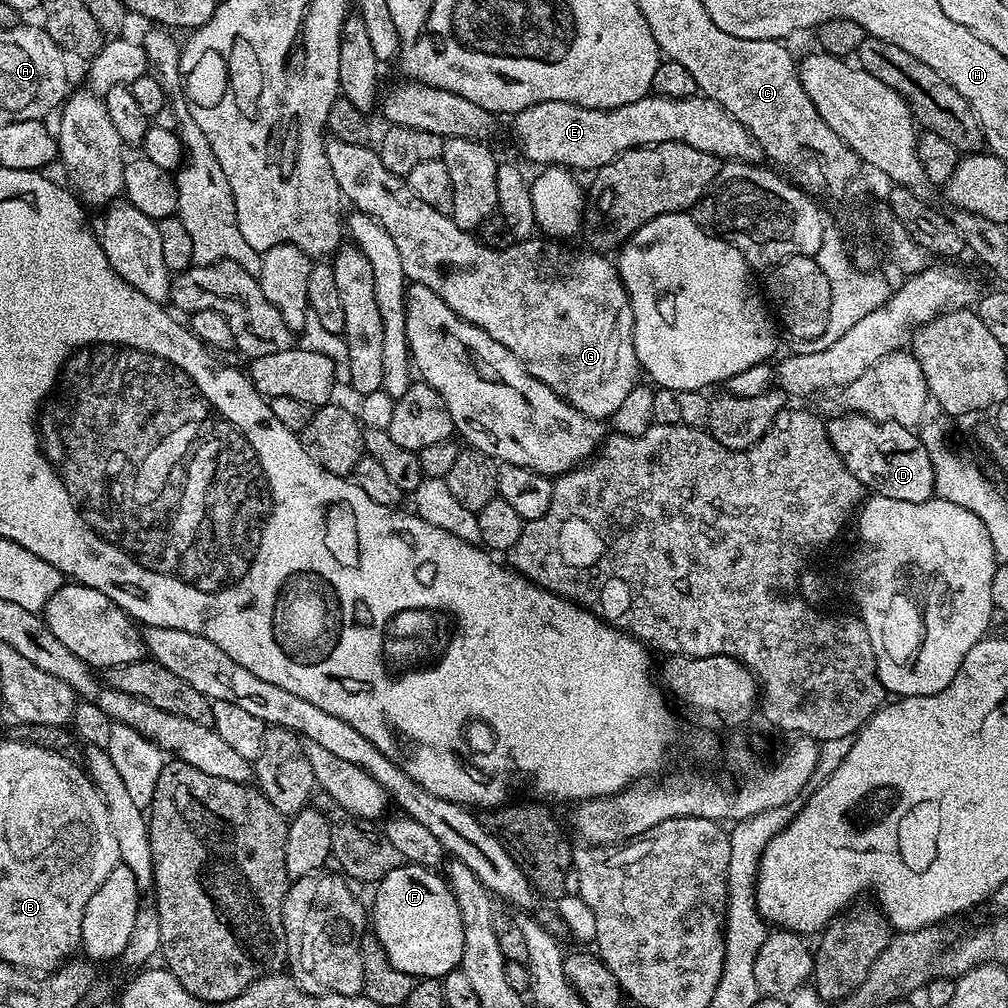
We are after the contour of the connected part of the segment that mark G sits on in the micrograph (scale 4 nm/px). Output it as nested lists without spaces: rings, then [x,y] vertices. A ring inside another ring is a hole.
[[[328,138],[325,139],[324,149],[326,158],[334,170],[334,178],[338,181],[341,197],[345,201],[352,200],[351,207],[355,211],[370,214],[370,218],[374,218],[374,222],[385,227],[386,234],[390,234],[390,238],[398,250],[398,255],[402,257],[404,275],[411,283],[430,286],[430,290],[434,290],[434,294],[438,294],[438,298],[442,298],[442,302],[446,302],[446,306],[450,306],[450,310],[454,310],[454,314],[458,314],[466,322],[486,330],[486,334],[490,334],[490,338],[502,342],[502,346],[506,346],[506,350],[510,350],[510,354],[514,354],[514,358],[518,358],[522,362],[522,366],[529,374],[538,378],[538,382],[550,386],[550,390],[554,390],[554,394],[558,394],[567,404],[574,406],[574,410],[586,414],[592,420],[601,422],[607,421],[607,416],[608,419],[615,417],[618,406],[622,406],[622,402],[626,402],[627,396],[630,395],[630,390],[634,390],[638,386],[639,380],[636,379],[642,376],[642,369],[634,346],[632,303],[628,300],[628,291],[624,289],[619,267],[613,261],[611,264],[608,261],[611,259],[607,255],[595,250],[583,252],[580,248],[567,248],[564,242],[557,242],[552,238],[521,240],[513,242],[509,248],[488,248],[471,231],[456,225],[451,216],[434,210],[434,206],[430,206],[427,202],[422,202],[422,198],[418,198],[418,194],[414,194],[414,190],[410,190],[405,177],[395,176],[390,170],[386,170],[386,166],[382,166],[382,158],[375,147]]]

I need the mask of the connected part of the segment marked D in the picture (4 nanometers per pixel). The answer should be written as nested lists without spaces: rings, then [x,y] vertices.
[[[857,414],[841,415],[827,421],[828,441],[842,462],[846,462],[846,470],[850,470],[865,489],[891,500],[926,502],[933,499],[936,491],[934,466],[923,439],[911,427],[894,421],[878,422]]]

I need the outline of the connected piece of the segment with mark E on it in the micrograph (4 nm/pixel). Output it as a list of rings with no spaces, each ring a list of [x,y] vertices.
[[[649,94],[638,102],[617,108],[587,108],[570,102],[538,102],[511,117],[512,136],[524,156],[539,166],[561,166],[569,170],[595,170],[614,162],[631,148],[662,142],[682,142],[714,154],[722,162],[755,164],[761,159],[759,144],[718,102],[703,94],[675,100]]]

